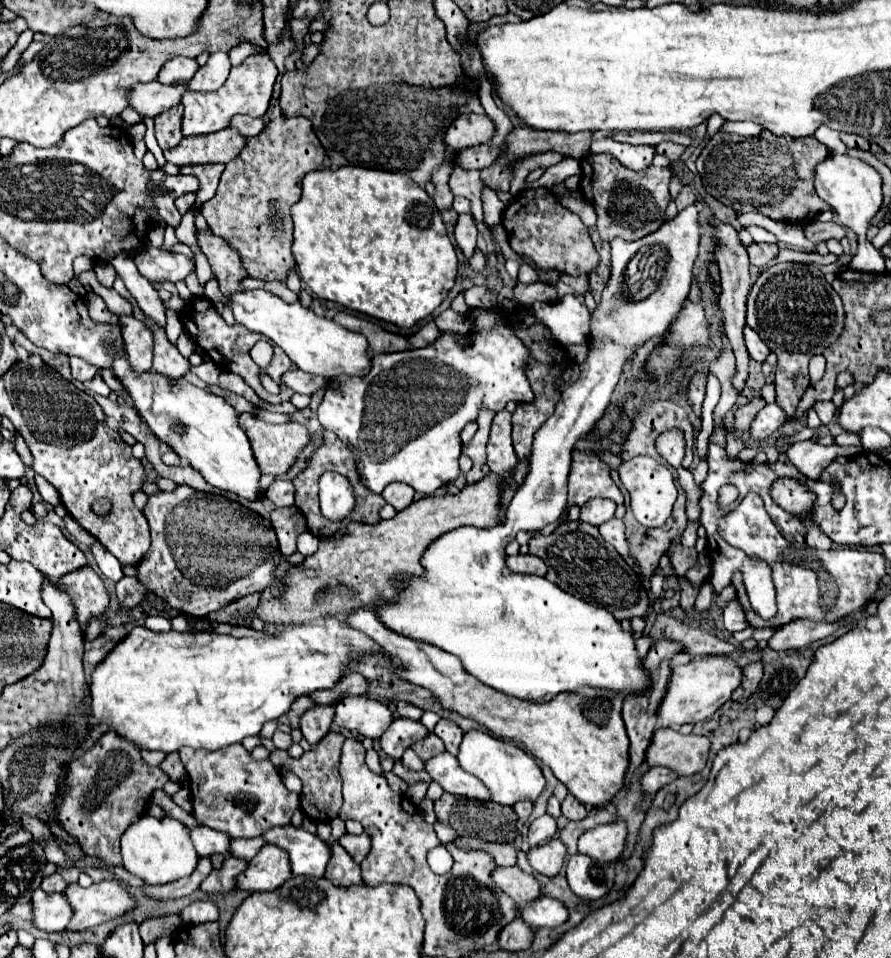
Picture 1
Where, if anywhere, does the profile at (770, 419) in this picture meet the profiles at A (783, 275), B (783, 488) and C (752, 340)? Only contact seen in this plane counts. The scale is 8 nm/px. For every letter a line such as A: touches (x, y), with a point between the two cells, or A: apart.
A: touches (781, 409)
B: apart
C: apart

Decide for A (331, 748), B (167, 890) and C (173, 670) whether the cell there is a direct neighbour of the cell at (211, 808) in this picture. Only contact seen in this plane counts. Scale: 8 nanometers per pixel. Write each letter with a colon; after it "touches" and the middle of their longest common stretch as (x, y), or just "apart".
A: touches (275, 765)
B: apart
C: touches (208, 749)

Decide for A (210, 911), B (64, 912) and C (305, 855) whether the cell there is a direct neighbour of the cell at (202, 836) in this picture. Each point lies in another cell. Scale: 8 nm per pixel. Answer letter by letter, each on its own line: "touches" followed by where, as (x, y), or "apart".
A: apart
B: apart
C: apart

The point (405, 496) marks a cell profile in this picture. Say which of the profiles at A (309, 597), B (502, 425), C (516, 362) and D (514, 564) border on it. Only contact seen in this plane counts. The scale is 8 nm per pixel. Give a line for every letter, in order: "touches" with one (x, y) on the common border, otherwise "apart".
A: touches (406, 507)
B: apart
C: touches (400, 481)
D: apart

